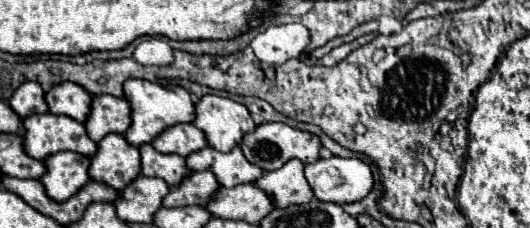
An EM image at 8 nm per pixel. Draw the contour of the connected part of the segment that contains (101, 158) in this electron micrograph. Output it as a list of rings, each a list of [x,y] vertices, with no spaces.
[[[108,134],[98,142],[90,176],[118,190],[128,188],[140,176],[140,150],[128,144],[122,134]]]

